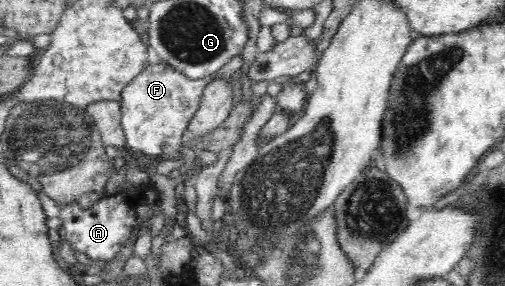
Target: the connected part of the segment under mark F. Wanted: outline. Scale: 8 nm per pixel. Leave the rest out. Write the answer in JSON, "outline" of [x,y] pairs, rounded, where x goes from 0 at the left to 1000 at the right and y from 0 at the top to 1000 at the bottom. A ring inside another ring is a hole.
{"outline":[[[471,192],[434,238],[424,259],[408,273],[376,276],[356,252],[349,252],[337,227],[317,210],[295,210],[285,245],[246,315],[240,343],[240,437],[250,479],[250,503],[257,528],[277,524],[289,545],[337,545],[337,538],[360,538],[362,573],[354,584],[356,615],[364,647],[360,699],[374,727],[368,769],[372,808],[386,846],[386,864],[422,839],[420,818],[400,797],[400,776],[384,748],[388,727],[390,678],[384,626],[402,587],[386,528],[368,517],[360,503],[366,455],[378,413],[394,381],[402,318],[410,294],[432,280],[432,273],[453,273],[483,231],[483,196]]]}

